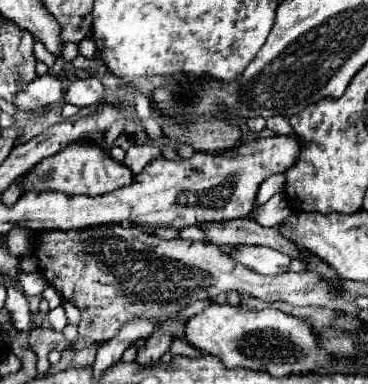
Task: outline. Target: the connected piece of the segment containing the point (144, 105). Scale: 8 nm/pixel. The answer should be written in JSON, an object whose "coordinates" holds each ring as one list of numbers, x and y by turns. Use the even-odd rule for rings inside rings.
{"coordinates":[[135,92,135,108,137,108,137,114,141,120,147,120,151,116,151,102,149,98,143,94,143,92]]}

